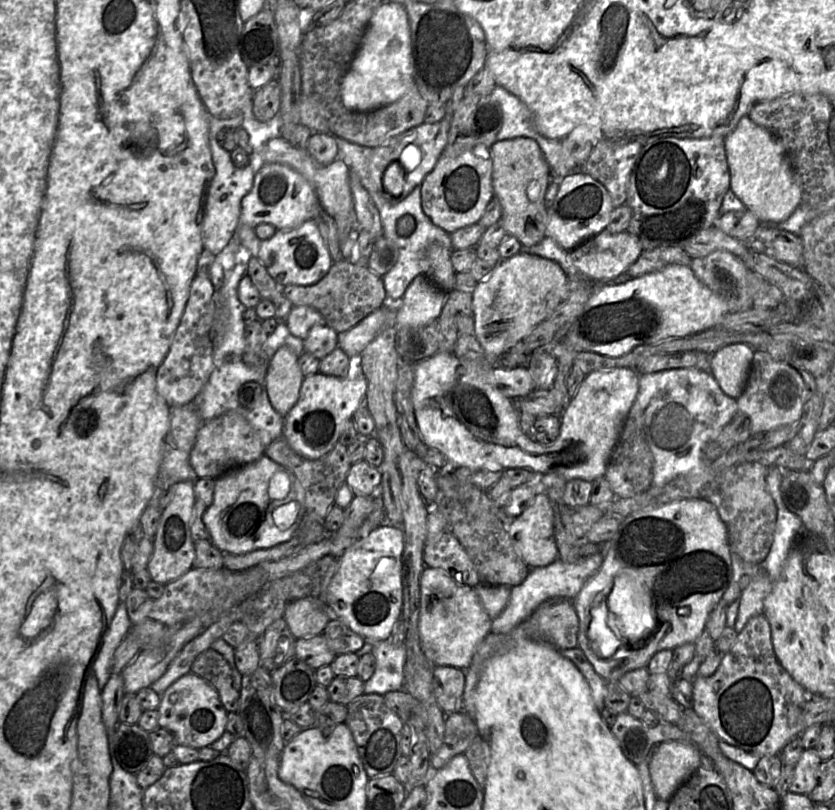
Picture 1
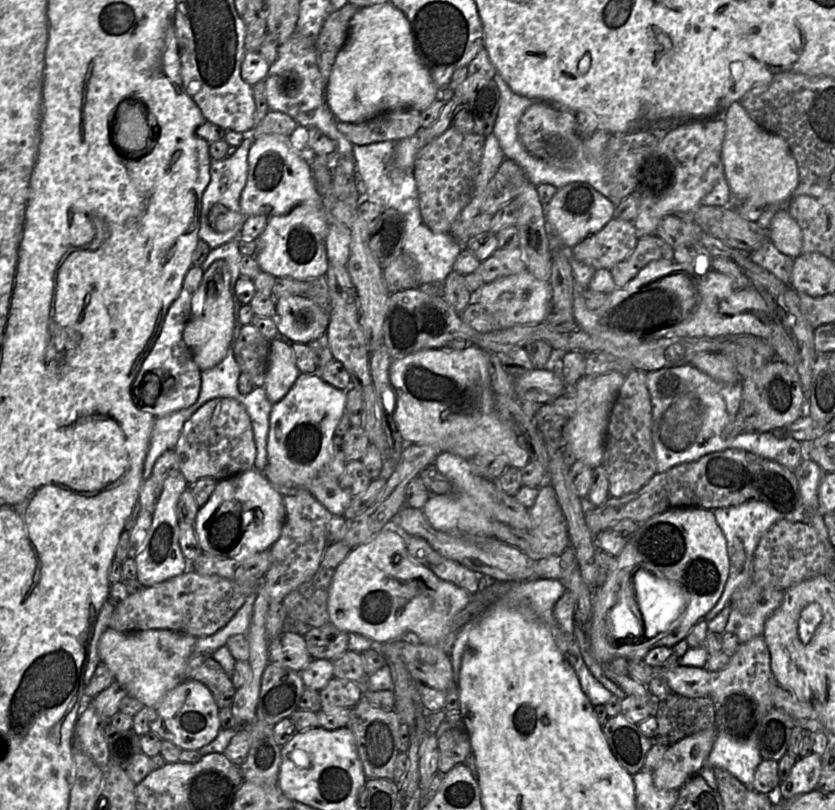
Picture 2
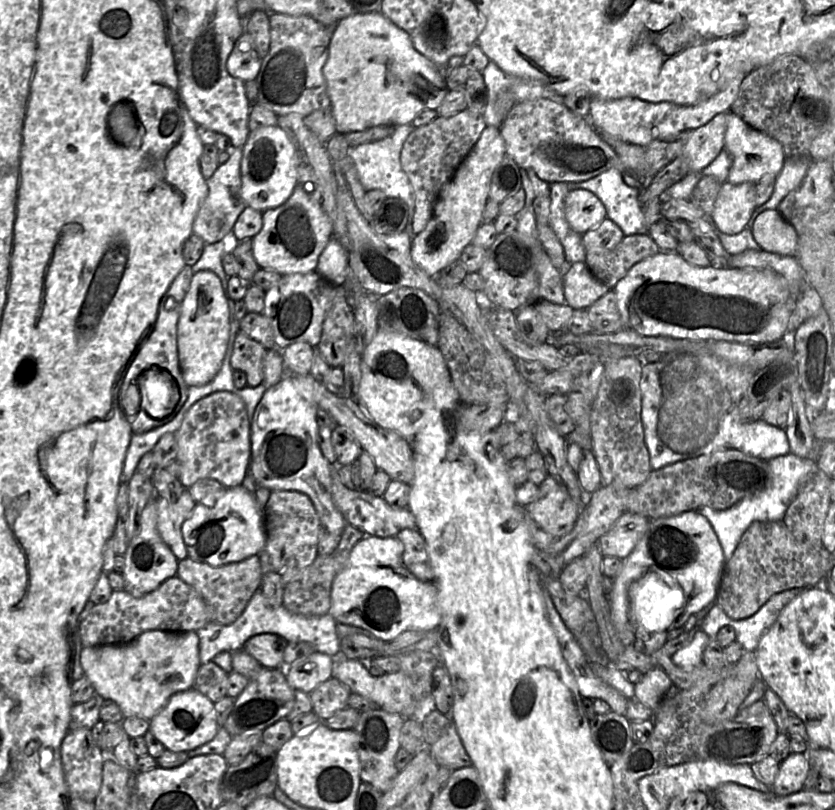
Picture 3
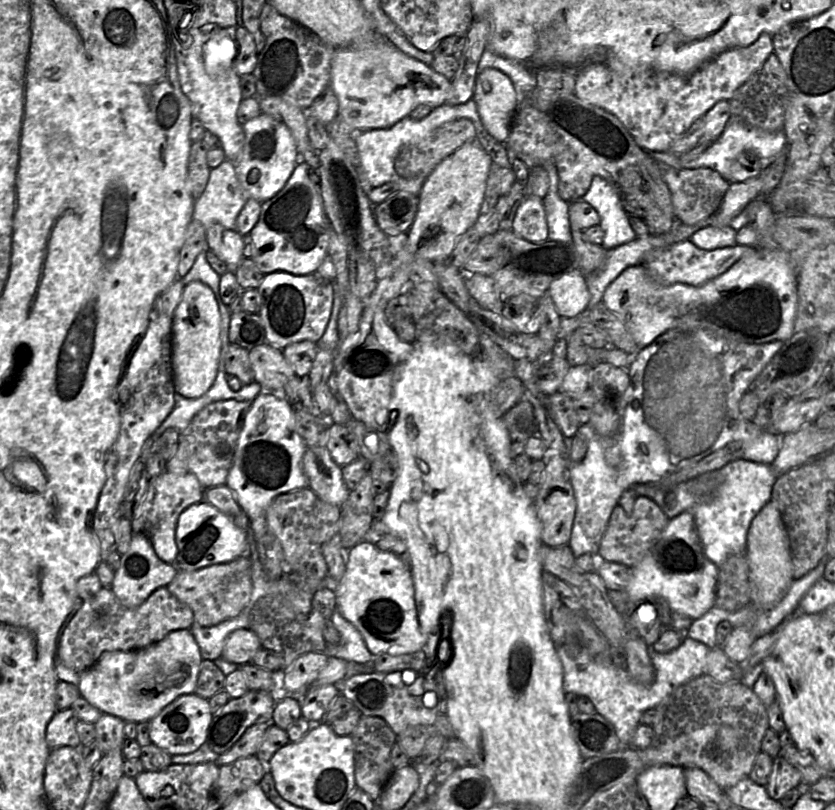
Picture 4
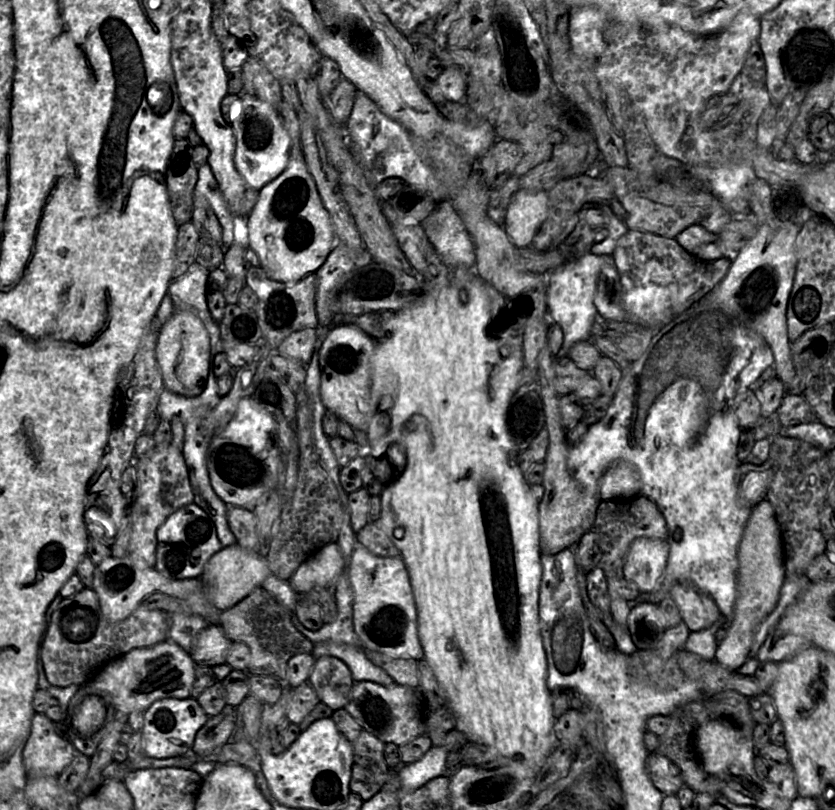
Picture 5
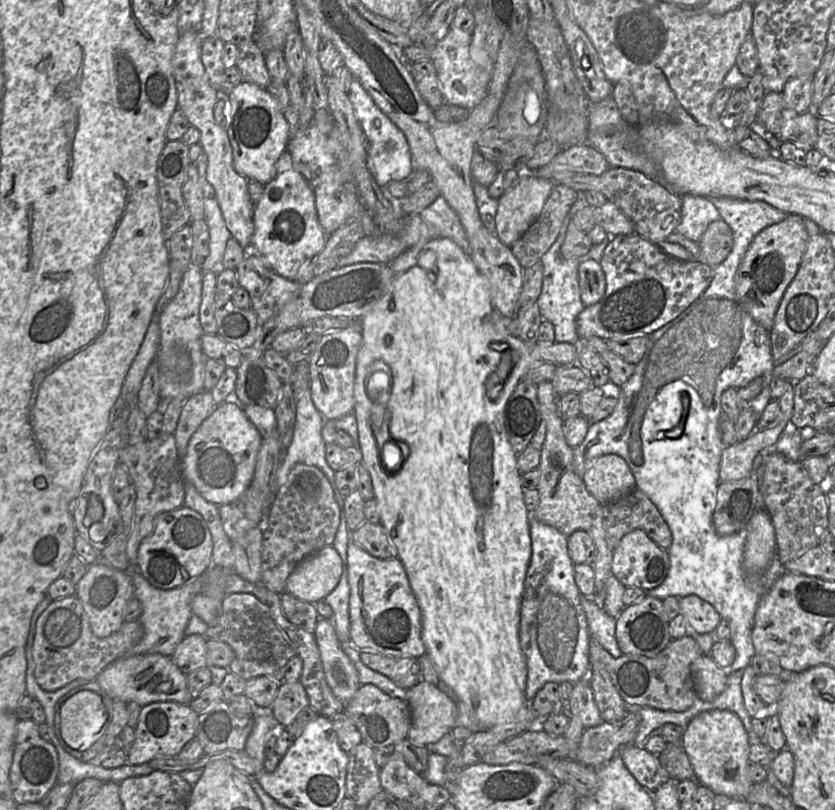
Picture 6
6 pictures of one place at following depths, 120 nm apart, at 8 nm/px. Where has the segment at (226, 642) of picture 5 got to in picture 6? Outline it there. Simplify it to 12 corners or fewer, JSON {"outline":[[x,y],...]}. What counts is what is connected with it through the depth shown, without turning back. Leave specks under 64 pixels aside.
{"outline":[[186,636],[170,658],[185,675],[207,667],[205,636]]}

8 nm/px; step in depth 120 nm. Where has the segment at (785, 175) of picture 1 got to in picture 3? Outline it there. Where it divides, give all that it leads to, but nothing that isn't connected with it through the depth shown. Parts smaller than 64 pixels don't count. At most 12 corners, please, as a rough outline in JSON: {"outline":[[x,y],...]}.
{"outline":[[727,114],[726,182],[776,176],[787,159],[774,138]]}

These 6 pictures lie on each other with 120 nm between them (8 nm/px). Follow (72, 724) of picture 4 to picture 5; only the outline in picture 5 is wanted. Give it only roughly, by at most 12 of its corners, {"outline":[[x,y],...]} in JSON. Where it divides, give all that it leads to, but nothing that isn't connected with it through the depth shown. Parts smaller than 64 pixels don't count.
{"outline":[[35,713],[23,749],[30,777],[56,776],[79,754]]}

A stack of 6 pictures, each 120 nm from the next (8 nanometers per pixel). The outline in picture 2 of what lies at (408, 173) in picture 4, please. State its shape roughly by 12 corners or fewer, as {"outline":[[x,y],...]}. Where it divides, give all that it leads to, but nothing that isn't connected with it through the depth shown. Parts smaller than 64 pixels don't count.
{"outline":[[450,126],[417,154],[423,223],[449,233],[471,201],[483,134]]}

